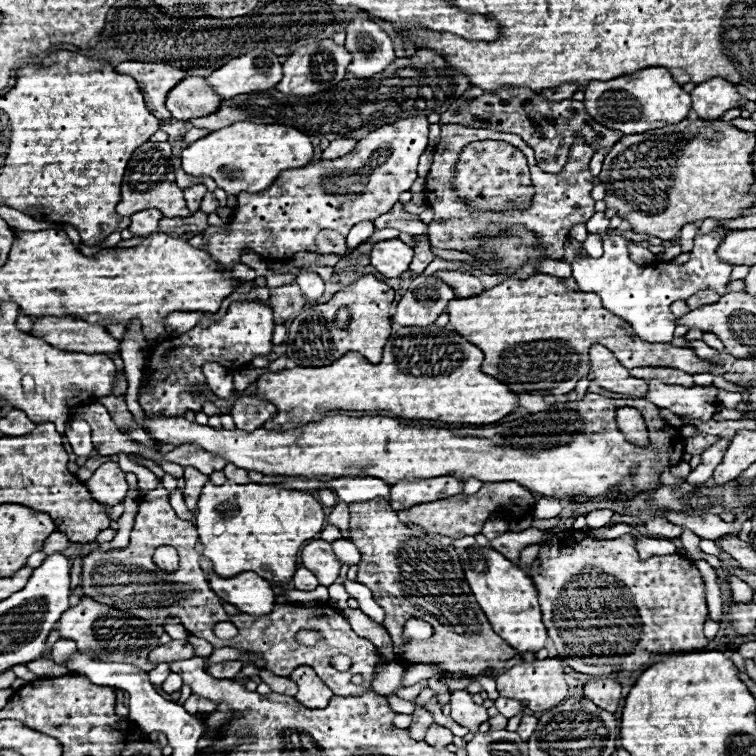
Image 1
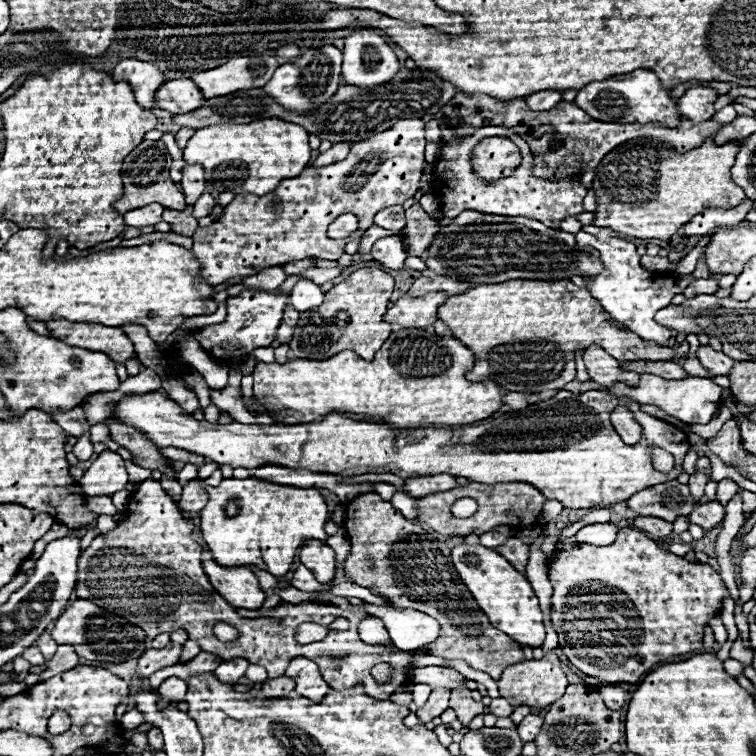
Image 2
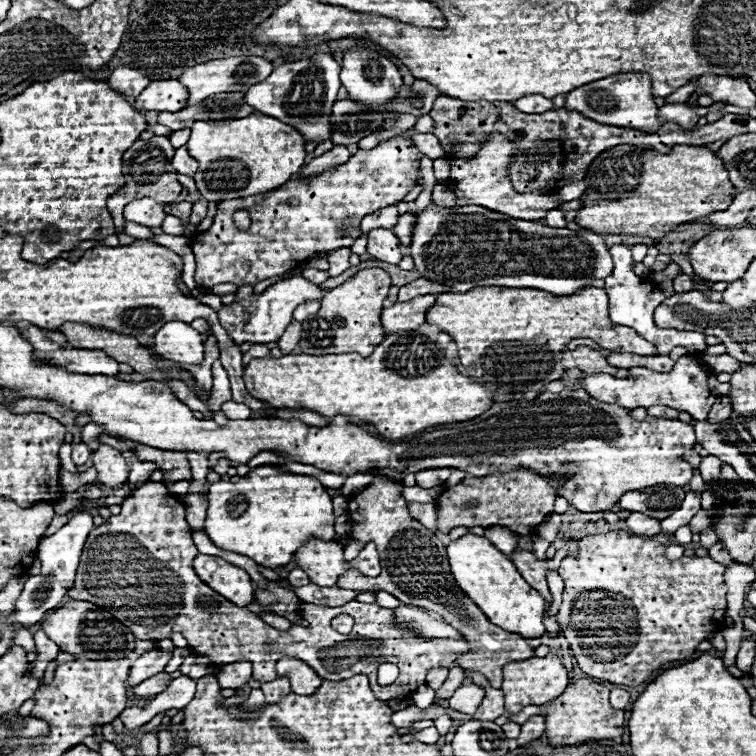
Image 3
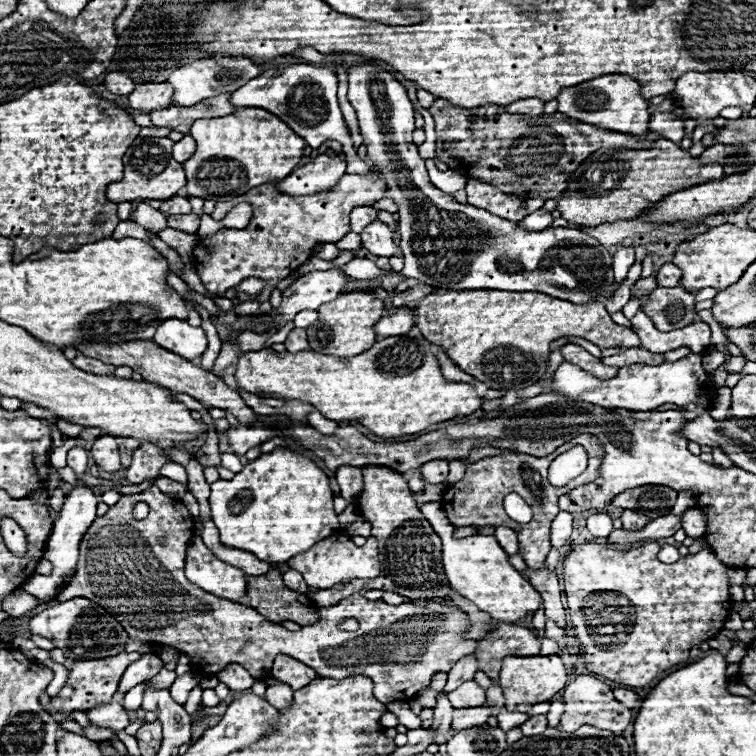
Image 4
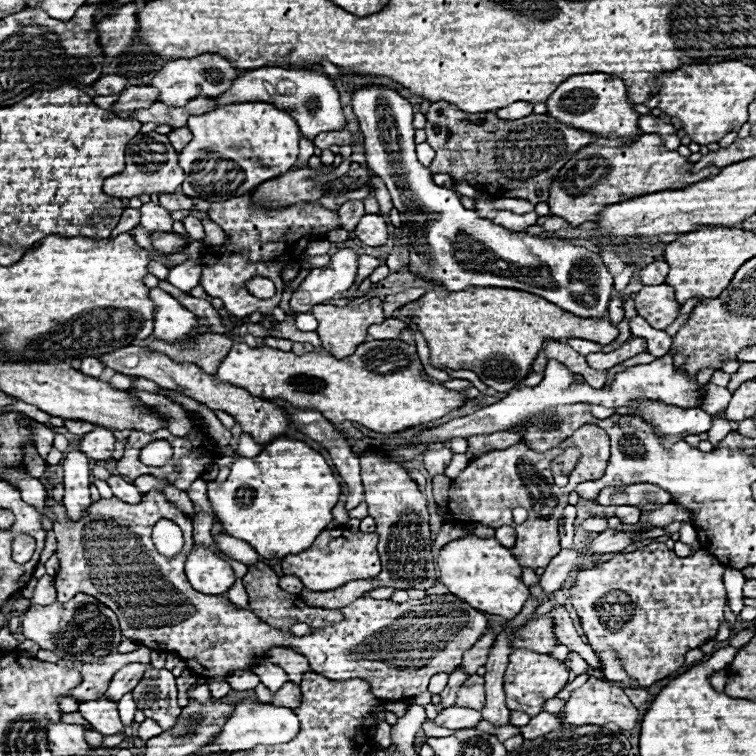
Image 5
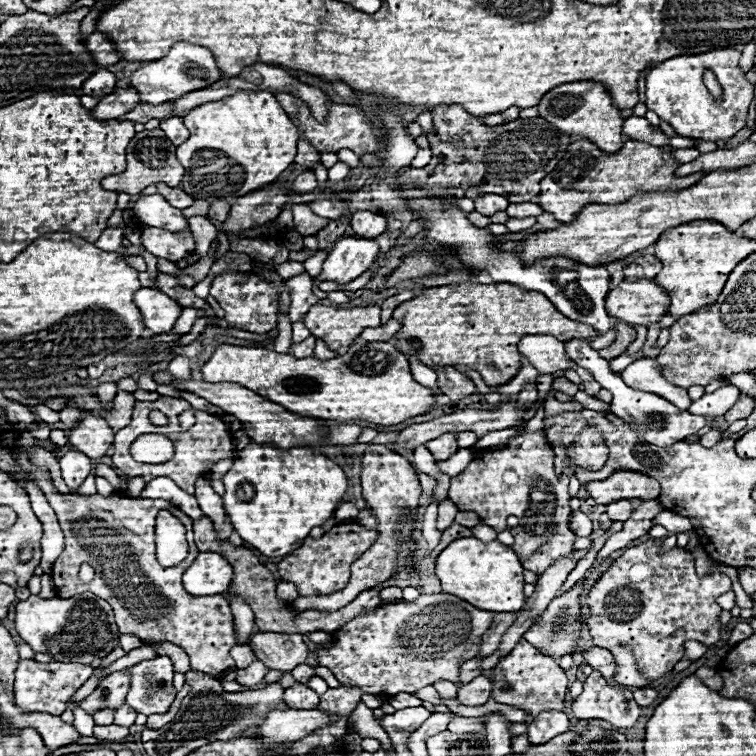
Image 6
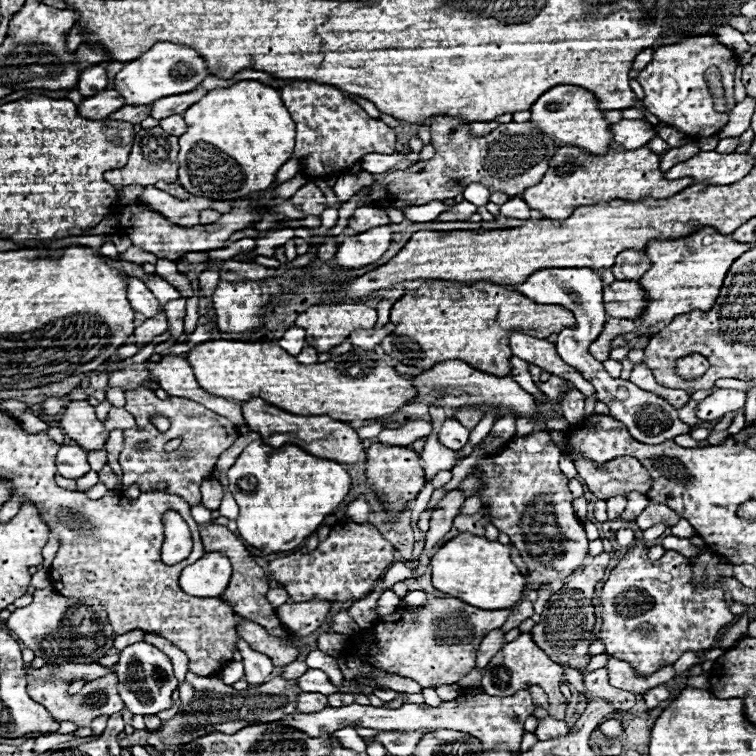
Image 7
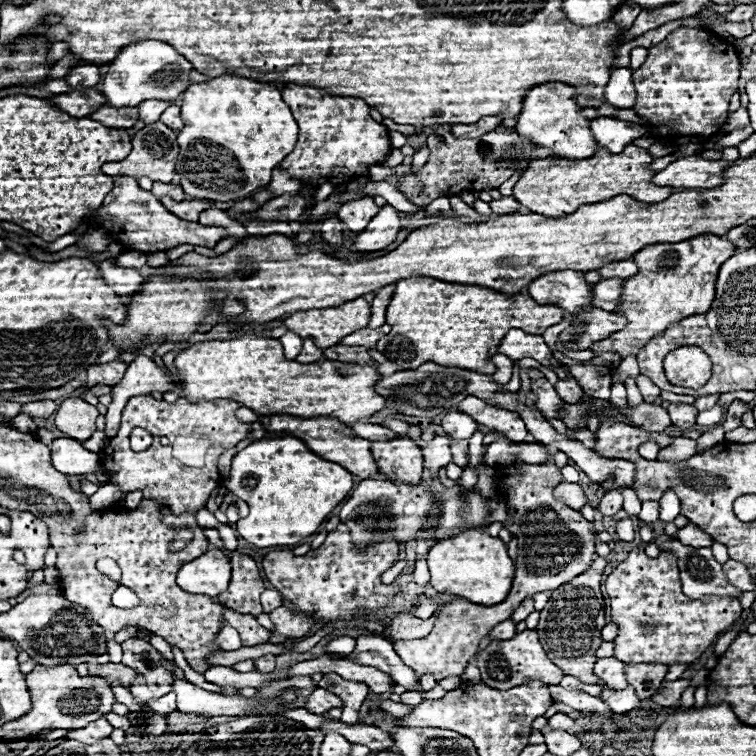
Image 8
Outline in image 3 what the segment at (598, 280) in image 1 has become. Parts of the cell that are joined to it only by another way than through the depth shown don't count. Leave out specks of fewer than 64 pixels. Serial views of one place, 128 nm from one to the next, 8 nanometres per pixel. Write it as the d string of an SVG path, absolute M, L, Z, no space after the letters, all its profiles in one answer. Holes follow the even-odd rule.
M614 244L612 246L612 258L614 258L614 272L604 280L606 286L606 294L610 298L610 320L614 324L620 324L620 326L628 326L628 328L634 328L644 340L656 344L658 348L658 354L668 354L674 346L684 346L688 348L688 354L696 354L696 352L704 352L706 350L706 344L704 344L704 334L694 331L680 331L670 328L658 328L658 326L652 326L652 312L656 310L656 306L662 304L664 300L664 294L662 290L650 282L648 278L638 278L634 274L634 260L632 254L630 254L630 246L624 246L624 244Z

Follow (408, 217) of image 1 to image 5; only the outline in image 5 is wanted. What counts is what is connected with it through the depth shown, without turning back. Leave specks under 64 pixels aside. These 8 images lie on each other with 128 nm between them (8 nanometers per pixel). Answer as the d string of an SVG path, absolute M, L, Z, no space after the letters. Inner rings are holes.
M348 200L338 208L338 216L342 222L342 228L348 232L356 230L356 224L360 222L360 216L364 216L364 204L362 200Z

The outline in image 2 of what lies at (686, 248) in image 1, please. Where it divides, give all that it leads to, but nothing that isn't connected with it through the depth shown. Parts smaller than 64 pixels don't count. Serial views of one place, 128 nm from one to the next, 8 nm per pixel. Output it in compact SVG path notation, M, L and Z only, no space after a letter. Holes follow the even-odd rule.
M744 200L742 204L738 204L732 210L704 210L702 214L694 216L688 224L684 224L682 232L684 236L702 236L706 232L710 232L712 228L730 228L730 226L738 226L744 216L748 214L752 200Z

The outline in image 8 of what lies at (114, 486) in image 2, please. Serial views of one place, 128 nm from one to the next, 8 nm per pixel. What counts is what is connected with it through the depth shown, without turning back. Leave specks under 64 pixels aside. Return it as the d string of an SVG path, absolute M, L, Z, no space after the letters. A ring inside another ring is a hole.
M68 398L60 404L60 408L56 412L56 426L66 436L86 442L96 432L98 414L100 412L96 410L96 406L84 402L82 398Z

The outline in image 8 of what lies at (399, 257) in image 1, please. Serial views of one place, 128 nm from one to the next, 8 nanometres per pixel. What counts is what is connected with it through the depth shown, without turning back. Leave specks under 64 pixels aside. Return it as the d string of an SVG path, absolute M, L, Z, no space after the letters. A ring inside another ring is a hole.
M360 198L342 204L336 214L352 232L362 232L372 220L372 216L376 216L378 210L380 208L374 204L372 198Z

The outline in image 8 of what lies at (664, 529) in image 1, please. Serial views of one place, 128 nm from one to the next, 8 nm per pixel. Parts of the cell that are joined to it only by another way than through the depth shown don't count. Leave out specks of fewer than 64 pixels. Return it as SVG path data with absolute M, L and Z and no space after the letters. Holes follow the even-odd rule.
M612 490L612 492L606 492L604 494L604 498L598 504L598 510L604 516L614 516L618 510L622 510L622 502L624 502L622 492L620 490Z

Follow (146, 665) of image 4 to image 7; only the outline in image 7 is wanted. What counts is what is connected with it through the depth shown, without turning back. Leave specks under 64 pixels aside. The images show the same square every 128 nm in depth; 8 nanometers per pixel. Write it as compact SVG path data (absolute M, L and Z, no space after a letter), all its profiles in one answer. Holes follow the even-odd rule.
M114 672L102 676L102 678L96 678L92 682L86 682L84 688L70 696L68 694L68 688L70 684L68 682L62 682L62 680L54 680L54 682L42 682L42 680L34 680L28 684L28 694L32 700L40 702L58 722L64 722L64 720L70 720L74 722L78 728L86 728L96 716L102 716L102 714L116 714L124 708L124 702L118 694L118 676Z

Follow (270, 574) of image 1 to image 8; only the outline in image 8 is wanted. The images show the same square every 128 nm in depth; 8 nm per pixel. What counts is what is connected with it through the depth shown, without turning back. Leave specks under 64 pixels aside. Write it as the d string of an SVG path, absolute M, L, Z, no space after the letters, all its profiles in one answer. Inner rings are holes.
M292 436L276 440L270 438L254 440L250 446L246 446L234 456L230 476L226 478L226 488L230 488L240 500L244 500L250 506L250 514L236 522L236 530L244 540L258 548L294 546L302 538L316 534L318 526L326 520L326 516L348 496L352 484L354 480L348 470L344 470L340 464L322 460L320 456L310 452L302 440Z

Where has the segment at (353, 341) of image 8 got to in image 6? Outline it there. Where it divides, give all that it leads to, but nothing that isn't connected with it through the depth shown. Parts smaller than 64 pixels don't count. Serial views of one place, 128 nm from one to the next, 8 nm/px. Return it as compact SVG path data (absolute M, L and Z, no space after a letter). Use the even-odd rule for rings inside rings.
M390 318L386 324L378 326L378 328L366 328L360 338L364 342L388 342L390 338L394 338L394 334L400 330L400 322Z

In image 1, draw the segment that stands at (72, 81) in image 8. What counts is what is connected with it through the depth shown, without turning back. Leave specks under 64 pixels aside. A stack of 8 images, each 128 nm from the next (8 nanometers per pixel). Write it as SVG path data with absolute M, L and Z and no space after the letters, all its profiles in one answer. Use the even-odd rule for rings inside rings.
M122 62L116 66L120 74L132 76L142 94L148 110L160 120L168 120L166 98L168 92L182 80L182 66L178 64L158 64L158 62Z

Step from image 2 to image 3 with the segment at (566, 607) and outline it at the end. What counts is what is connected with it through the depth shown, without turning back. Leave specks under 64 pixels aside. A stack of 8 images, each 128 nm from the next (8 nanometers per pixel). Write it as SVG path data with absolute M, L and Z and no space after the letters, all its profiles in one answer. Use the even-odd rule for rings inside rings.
M612 530L606 534L584 536L580 540L580 556L562 560L558 574L564 580L564 596L556 616L560 624L576 622L572 620L572 612L588 612L590 622L616 616L616 612L608 610L632 608L632 612L636 612L640 642L630 646L630 656L614 662L578 658L582 672L588 676L612 684L640 686L662 664L688 658L692 648L698 648L706 636L712 636L722 628L726 614L726 568L708 556L682 556L678 560L668 560L664 550L666 548L658 540L646 540L626 530ZM596 612L600 612L600 616L596 616Z

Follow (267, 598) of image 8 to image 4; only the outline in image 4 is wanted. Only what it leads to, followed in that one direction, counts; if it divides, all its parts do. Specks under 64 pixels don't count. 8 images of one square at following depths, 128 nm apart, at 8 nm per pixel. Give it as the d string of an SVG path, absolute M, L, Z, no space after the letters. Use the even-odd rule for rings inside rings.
M288 570L288 572L284 574L284 584L286 584L288 588L296 590L296 592L306 592L306 590L308 590L308 586L304 584L304 578L302 578L300 572L296 572L296 570Z

